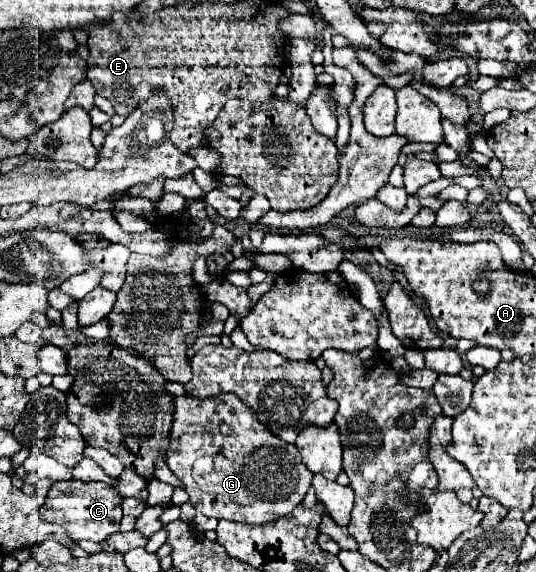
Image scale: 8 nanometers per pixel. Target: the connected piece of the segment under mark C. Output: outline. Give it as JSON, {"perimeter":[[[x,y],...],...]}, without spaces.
{"perimeter":[[[57,481],[51,485],[47,501],[43,503],[43,507],[39,509],[41,519],[49,521],[49,523],[59,523],[59,525],[73,525],[73,539],[75,541],[105,541],[109,535],[119,531],[119,521],[123,517],[121,513],[121,495],[109,487],[107,483],[99,483],[99,481]]]}

